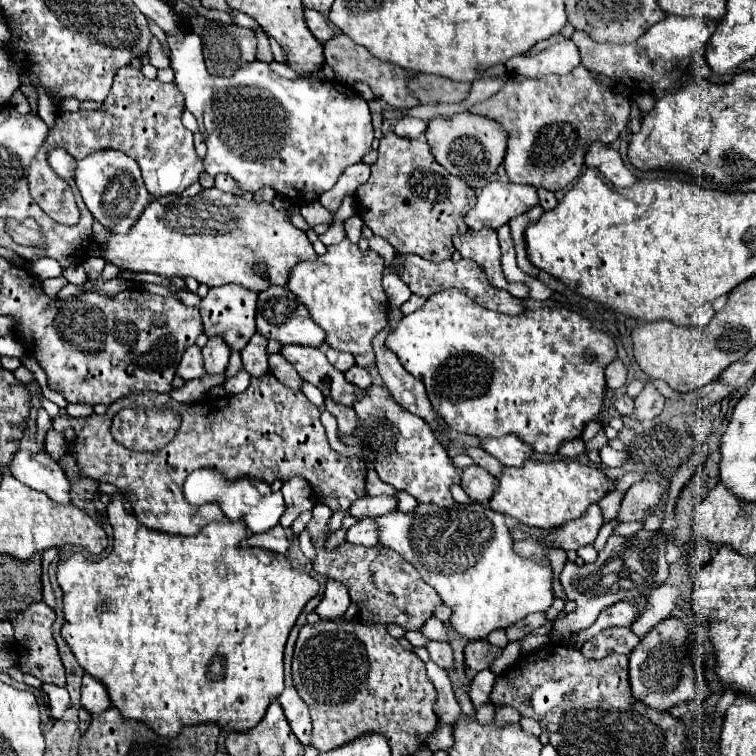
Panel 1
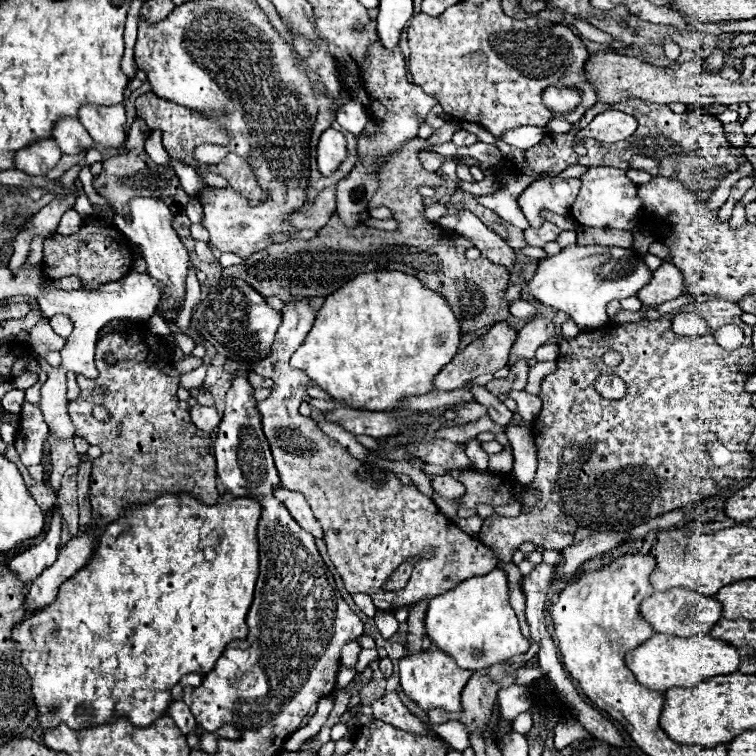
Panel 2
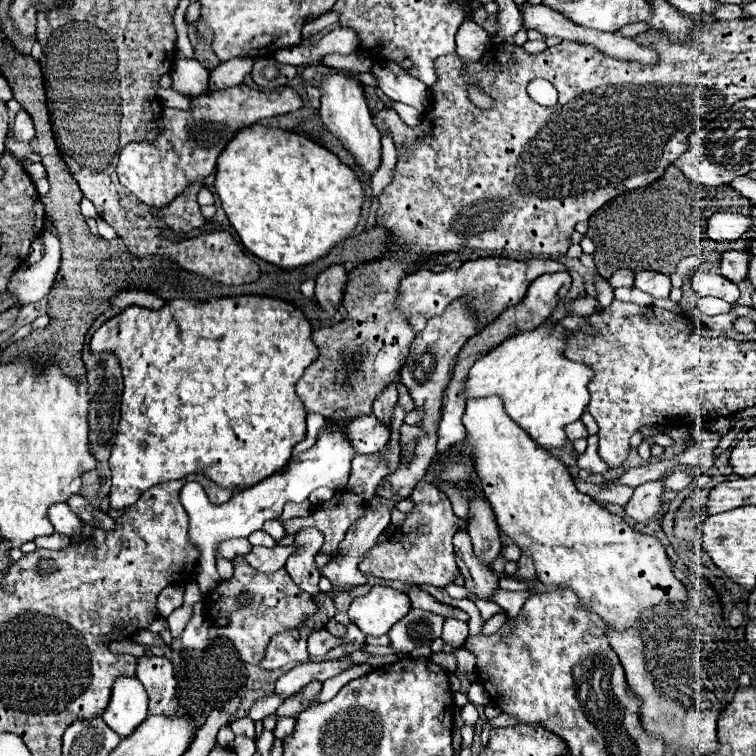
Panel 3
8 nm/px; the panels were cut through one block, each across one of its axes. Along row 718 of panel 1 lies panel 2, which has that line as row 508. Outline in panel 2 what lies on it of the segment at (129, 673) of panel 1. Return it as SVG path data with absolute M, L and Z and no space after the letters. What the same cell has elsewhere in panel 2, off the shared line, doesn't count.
M160 496L154 502L146 506L128 508L126 516L116 520L114 524L108 524L104 528L104 534L98 542L94 560L76 572L72 578L68 578L56 596L56 602L52 606L46 606L32 618L24 620L18 630L12 632L12 638L20 644L22 652L22 666L26 668L30 682L32 682L32 694L38 708L36 722L32 724L34 730L52 730L58 724L68 724L72 730L84 730L98 724L112 724L118 718L128 718L138 728L148 728L156 718L164 716L168 712L168 706L172 702L170 690L180 682L186 674L200 674L204 676L210 672L216 664L216 660L226 650L228 642L232 640L244 640L248 636L246 628L246 614L252 604L254 596L254 584L258 578L258 540L256 540L256 526L260 518L260 504L250 498L230 498L220 500L216 506L204 506L192 496Z

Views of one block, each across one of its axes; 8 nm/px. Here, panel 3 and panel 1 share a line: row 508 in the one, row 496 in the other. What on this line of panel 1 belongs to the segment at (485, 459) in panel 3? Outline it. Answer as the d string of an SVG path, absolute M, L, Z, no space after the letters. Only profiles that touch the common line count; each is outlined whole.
M526 460L520 468L504 468L500 476L500 486L490 500L490 508L516 518L518 522L534 528L558 528L568 520L580 518L590 504L598 504L612 484L594 466L580 464L578 460L558 460L558 462L534 462Z

